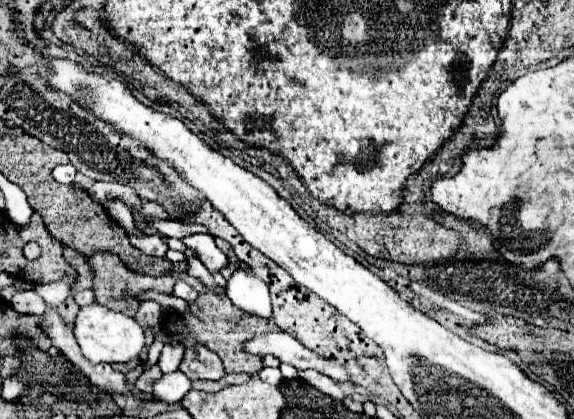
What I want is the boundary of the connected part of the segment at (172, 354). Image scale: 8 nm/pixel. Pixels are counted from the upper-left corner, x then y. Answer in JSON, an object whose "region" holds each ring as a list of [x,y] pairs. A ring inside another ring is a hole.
{"region":[[[166,344],[162,354],[160,354],[160,360],[158,360],[158,366],[164,374],[170,374],[170,372],[176,372],[178,366],[180,366],[180,358],[184,354],[184,348],[182,346],[172,346],[172,344]]]}

